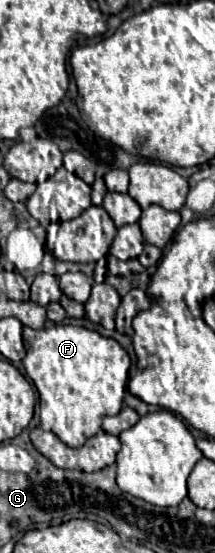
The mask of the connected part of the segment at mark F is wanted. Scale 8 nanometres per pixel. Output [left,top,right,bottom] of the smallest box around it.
[23,324,131,447]

